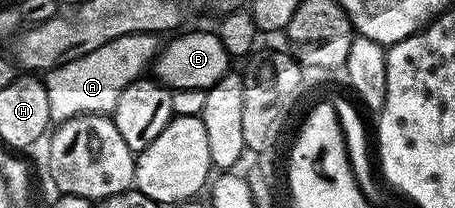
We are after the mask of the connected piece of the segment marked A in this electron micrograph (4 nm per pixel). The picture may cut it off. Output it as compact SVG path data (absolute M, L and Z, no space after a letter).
M155 33L146 35L126 35L117 37L101 49L93 49L93 53L85 53L85 57L77 57L68 63L60 63L52 71L46 72L45 82L49 93L49 113L56 124L64 123L66 119L72 119L78 115L107 115L114 112L117 105L117 97L121 97L121 89L135 82L148 70L149 64L161 50L160 36Z

